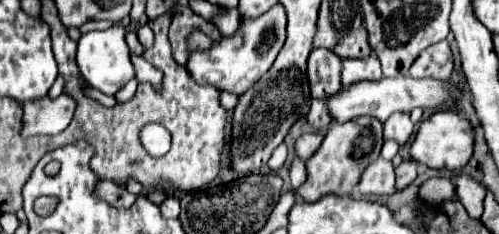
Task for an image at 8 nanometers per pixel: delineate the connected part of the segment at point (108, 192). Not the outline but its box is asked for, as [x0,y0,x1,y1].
[95,180,124,206]

